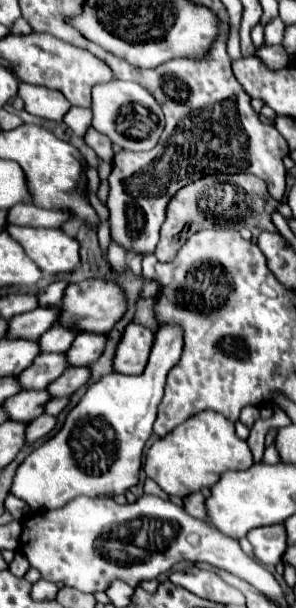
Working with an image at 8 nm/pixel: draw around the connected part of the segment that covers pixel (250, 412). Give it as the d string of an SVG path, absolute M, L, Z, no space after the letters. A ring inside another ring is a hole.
M247 406L241 410L241 416L239 416L239 422L243 422L247 428L253 426L253 422L259 418L259 408L255 406Z

